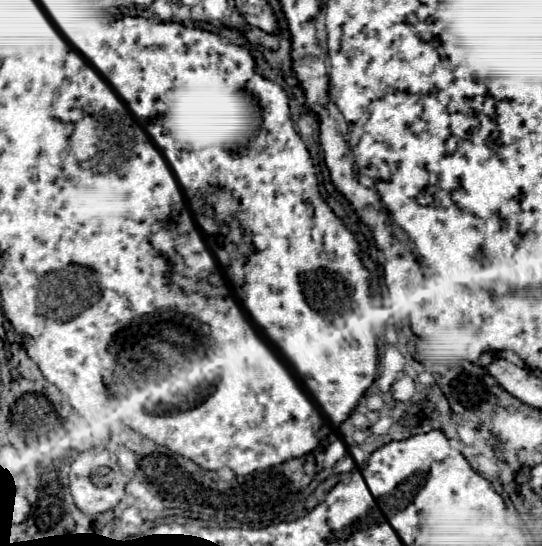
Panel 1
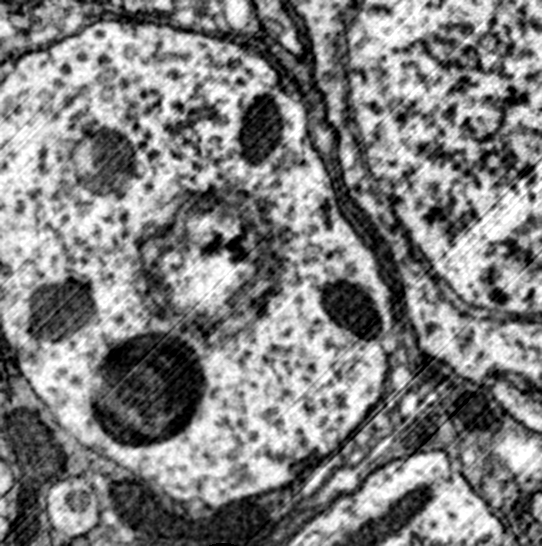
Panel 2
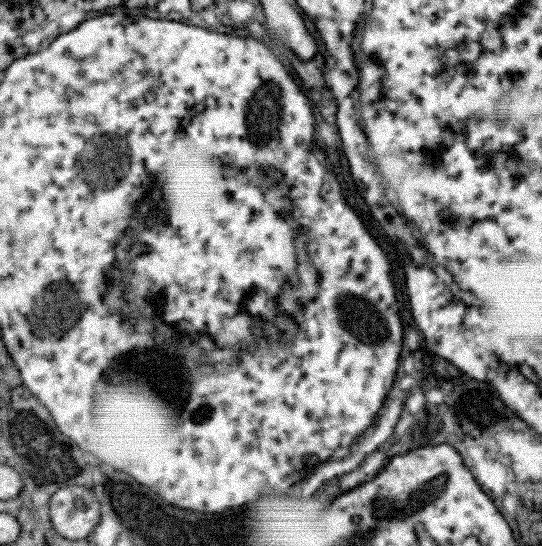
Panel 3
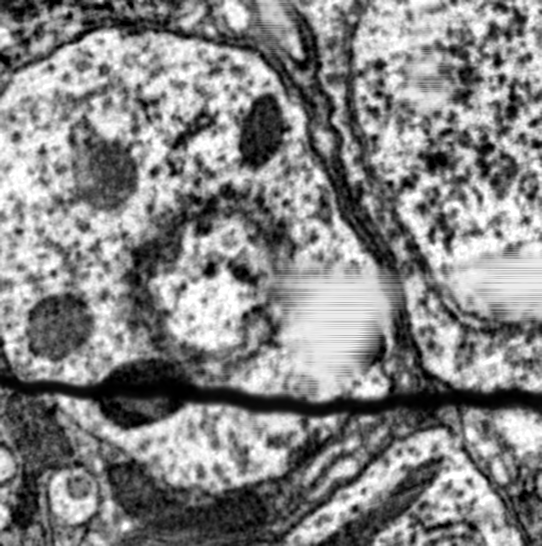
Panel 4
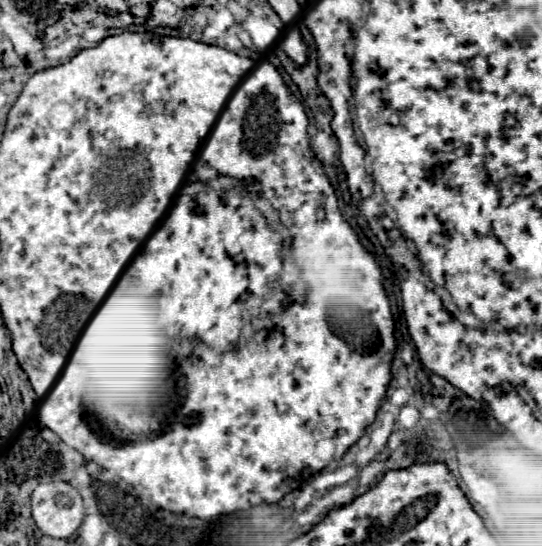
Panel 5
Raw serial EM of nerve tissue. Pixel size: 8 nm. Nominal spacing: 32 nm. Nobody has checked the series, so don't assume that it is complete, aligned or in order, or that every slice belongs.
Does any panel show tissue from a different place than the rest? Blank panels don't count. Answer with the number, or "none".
none

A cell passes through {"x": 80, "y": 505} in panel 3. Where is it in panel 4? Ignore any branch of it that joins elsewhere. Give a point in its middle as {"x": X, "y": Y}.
{"x": 73, "y": 495}

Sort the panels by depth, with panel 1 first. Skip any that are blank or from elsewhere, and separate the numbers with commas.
1, 2, 4, 5, 3

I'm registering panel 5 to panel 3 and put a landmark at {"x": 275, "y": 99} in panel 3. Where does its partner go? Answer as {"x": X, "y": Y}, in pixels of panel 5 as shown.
{"x": 273, "y": 104}

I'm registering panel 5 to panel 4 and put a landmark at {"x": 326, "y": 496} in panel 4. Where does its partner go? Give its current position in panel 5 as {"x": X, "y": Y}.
{"x": 319, "y": 518}

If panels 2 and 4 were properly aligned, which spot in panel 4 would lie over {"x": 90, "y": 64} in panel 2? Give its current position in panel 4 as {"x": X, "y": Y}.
{"x": 90, "y": 73}

